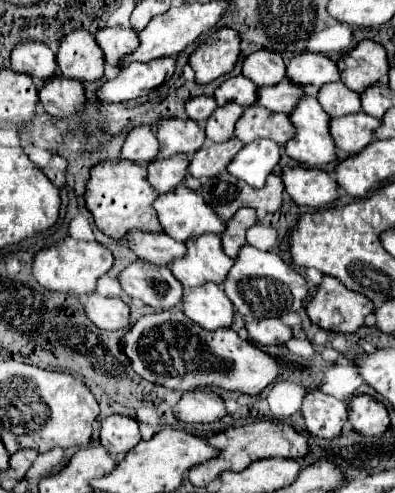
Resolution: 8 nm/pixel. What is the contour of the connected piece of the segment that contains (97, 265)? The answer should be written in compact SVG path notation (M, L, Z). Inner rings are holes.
M64 238L62 242L38 252L34 256L34 266L32 266L32 274L34 278L48 290L54 292L76 292L78 296L85 297L92 292L96 292L96 278L104 276L110 268L112 268L112 252L108 248L104 248L102 244L94 242L82 242L82 240L74 240L74 238Z

